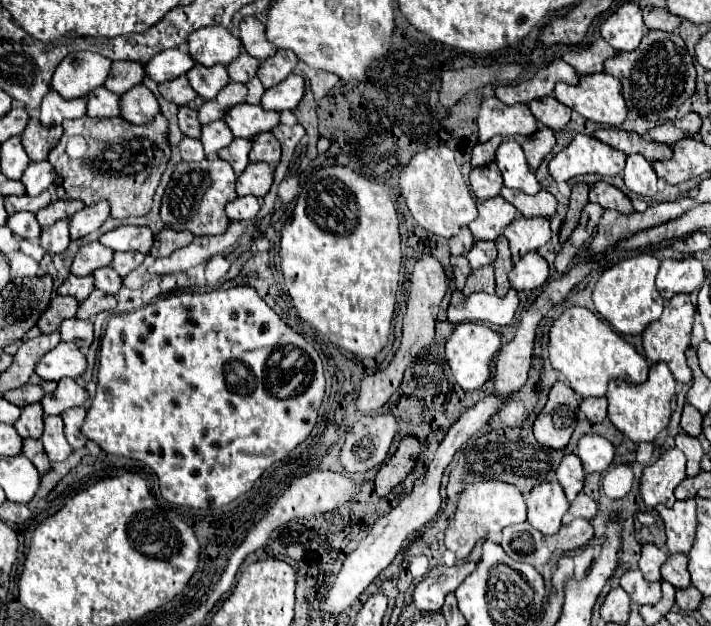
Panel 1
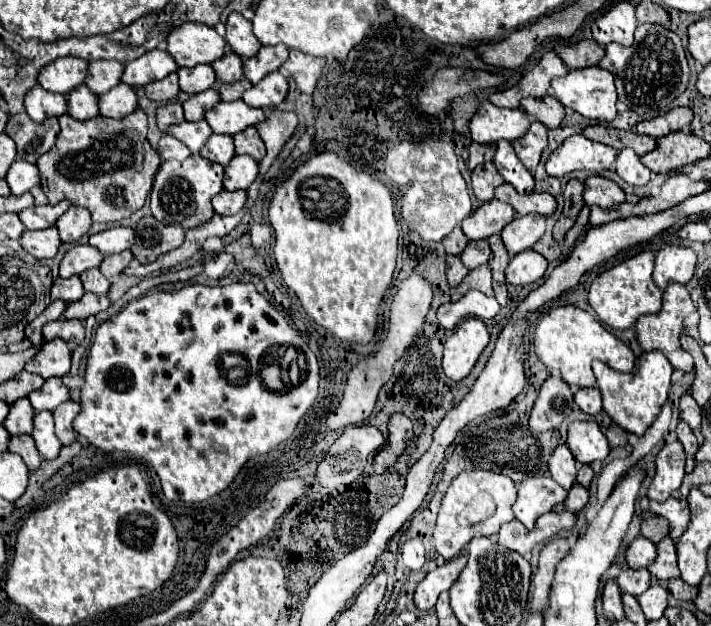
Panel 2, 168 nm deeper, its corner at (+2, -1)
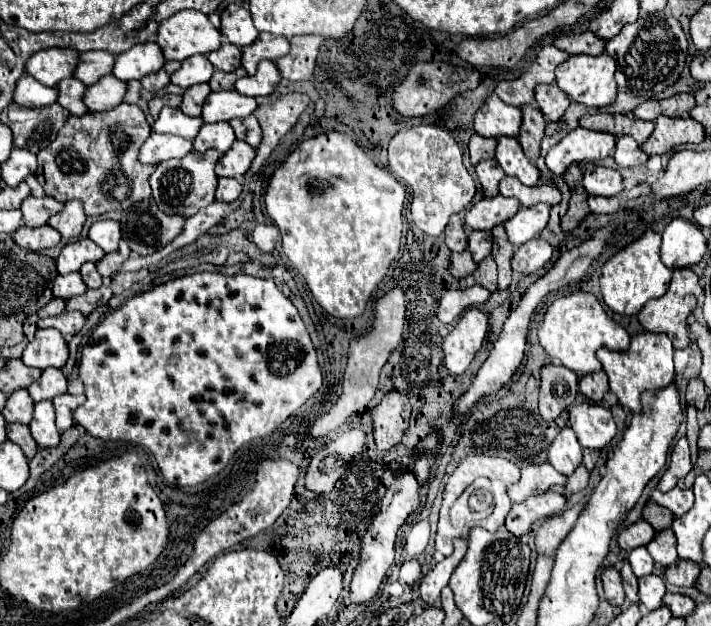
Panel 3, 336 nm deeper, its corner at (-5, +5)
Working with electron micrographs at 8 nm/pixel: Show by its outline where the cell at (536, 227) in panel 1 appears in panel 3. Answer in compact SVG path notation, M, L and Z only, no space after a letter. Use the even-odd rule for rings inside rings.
M536 204L536 206L520 206L520 210L506 220L506 232L508 232L508 240L514 246L520 246L532 238L536 238L548 224L548 214L550 214L550 206L546 204Z

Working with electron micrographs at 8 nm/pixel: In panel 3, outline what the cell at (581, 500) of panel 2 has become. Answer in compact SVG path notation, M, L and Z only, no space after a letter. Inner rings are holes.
M580 464L576 470L574 470L574 474L572 476L568 476L568 480L566 480L566 492L568 494L574 494L574 492L580 492L582 488L586 488L588 486L588 478L590 478L590 474L588 474L588 470Z

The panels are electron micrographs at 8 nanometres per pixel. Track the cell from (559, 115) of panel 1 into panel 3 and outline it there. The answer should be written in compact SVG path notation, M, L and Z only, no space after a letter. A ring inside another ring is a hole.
M554 82L552 84L542 84L536 88L536 102L538 108L542 110L546 120L560 120L560 116L566 112L570 100L568 94L564 94L564 90L560 90Z

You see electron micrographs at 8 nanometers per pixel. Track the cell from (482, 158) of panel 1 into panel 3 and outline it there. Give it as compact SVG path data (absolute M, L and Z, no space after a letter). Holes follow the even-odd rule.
M472 134L468 142L468 154L472 164L478 164L480 160L486 160L486 158L494 158L494 150L496 150L494 138L482 138L480 134Z

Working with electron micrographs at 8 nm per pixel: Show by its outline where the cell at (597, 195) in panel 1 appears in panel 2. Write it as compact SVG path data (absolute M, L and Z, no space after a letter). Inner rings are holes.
M591 176L585 180L585 192L583 192L587 206L601 206L601 208L613 208L617 204L625 202L625 192L609 178L603 176Z

